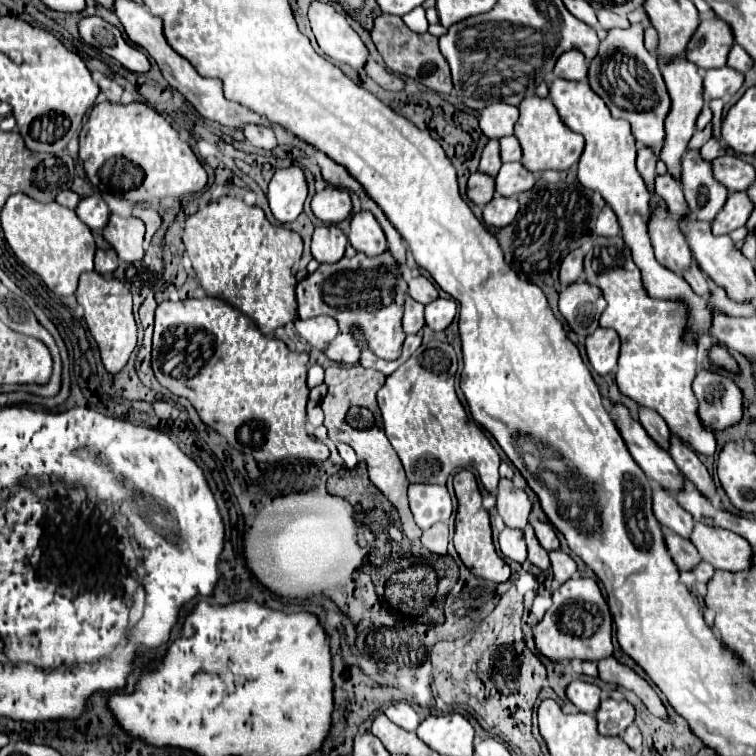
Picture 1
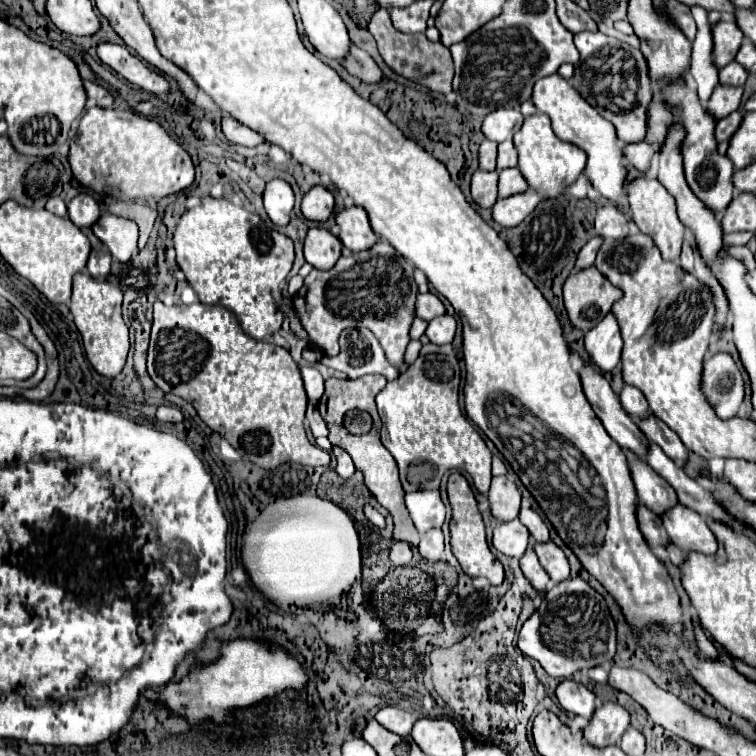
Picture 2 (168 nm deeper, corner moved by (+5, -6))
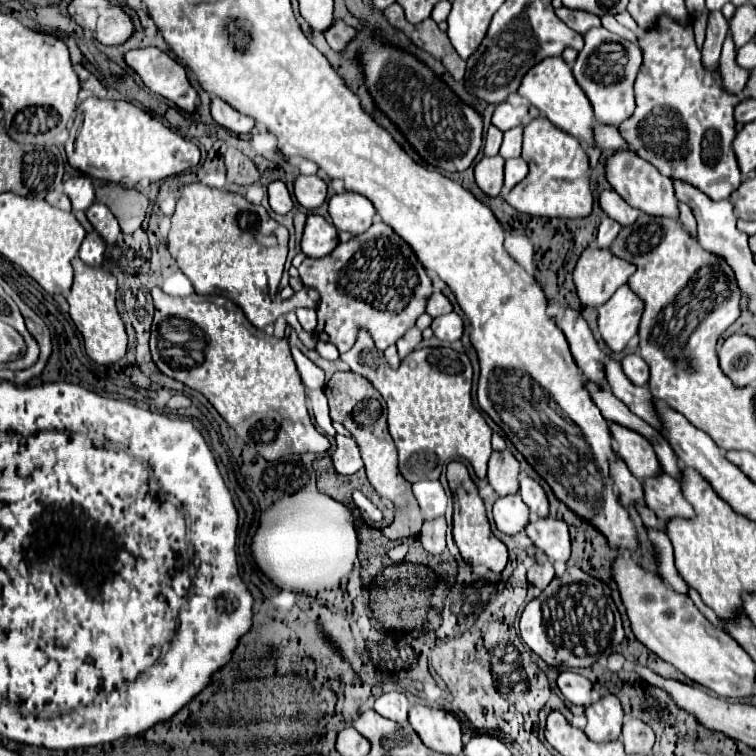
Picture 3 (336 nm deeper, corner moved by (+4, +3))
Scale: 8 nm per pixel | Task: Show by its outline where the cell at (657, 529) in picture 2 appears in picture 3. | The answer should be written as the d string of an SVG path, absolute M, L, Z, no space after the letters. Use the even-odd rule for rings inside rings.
M617 457L611 459L611 477L613 477L613 483L619 489L619 495L625 503L629 503L629 505L645 503L645 495L641 495L641 481L635 479L629 473L627 465Z

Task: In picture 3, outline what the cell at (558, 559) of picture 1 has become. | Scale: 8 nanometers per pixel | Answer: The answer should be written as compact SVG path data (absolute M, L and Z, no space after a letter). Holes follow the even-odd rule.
M533 517L525 529L529 539L547 553L549 561L553 563L567 563L571 555L571 543L569 543L569 529L565 521L547 517L539 519Z

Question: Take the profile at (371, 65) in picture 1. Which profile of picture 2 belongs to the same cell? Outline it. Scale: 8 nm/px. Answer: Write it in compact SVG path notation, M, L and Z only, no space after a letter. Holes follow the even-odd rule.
M352 46L350 54L340 64L352 76L358 76L362 82L368 82L368 84L380 82L380 68L378 68L378 64L372 60L372 56L366 50L362 50L358 46Z

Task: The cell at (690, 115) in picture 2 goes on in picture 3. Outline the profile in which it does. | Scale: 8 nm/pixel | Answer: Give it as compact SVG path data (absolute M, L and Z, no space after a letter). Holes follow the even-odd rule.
M661 19L655 29L639 35L639 47L643 51L643 65L635 81L637 109L631 119L619 125L621 135L637 151L639 157L655 165L663 175L683 179L715 201L729 199L729 195L741 185L741 171L731 147L737 133L733 107L741 99L721 89L711 71L701 65L701 53L695 45L691 27L681 27L671 19Z

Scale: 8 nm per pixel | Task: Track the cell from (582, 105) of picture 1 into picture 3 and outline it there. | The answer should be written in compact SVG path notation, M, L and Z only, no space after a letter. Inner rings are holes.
M563 57L543 59L533 69L529 69L527 75L521 81L519 95L527 97L531 105L535 105L539 111L543 111L543 115L555 127L559 127L561 131L565 131L565 133L569 133L573 137L579 137L581 141L585 141L591 147L595 147L595 143L593 143L593 131L595 131L597 123L595 123L593 107L589 105L587 95L581 91L581 87L577 85L577 81L573 79L573 73L567 67L567 63L563 61Z

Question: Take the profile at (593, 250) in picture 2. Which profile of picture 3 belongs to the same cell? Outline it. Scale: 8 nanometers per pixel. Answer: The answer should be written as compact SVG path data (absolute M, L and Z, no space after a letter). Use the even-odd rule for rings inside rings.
M605 217L603 221L601 221L601 225L599 225L599 233L597 233L597 247L599 249L607 249L611 243L613 243L613 239L617 237L617 233L619 233L619 223L617 221L613 221L613 219L609 219L609 217Z

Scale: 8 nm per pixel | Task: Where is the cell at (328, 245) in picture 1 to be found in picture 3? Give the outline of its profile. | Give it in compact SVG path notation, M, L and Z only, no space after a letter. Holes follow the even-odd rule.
M309 215L305 233L301 239L301 249L307 257L323 257L339 245L337 229L321 215Z

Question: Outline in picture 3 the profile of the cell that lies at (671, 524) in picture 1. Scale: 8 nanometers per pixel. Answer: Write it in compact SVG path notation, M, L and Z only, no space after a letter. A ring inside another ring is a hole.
M611 423L611 435L615 435L613 437L615 453L625 461L629 471L633 471L633 475L639 481L645 481L653 475L663 475L661 465L657 463L655 451L647 439L643 439L639 433L631 429L625 429L613 423Z

